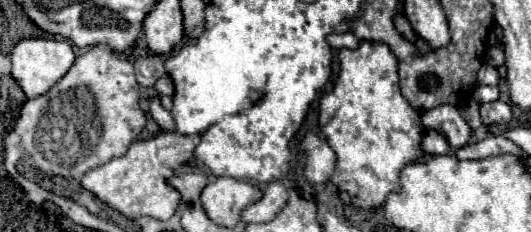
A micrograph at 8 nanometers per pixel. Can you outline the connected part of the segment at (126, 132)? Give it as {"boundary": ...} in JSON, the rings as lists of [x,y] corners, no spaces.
{"boundary":[[[92,46],[88,52],[80,54],[68,74],[56,82],[46,94],[26,100],[20,112],[20,120],[16,124],[22,144],[30,154],[34,168],[50,168],[50,174],[68,176],[68,178],[82,178],[88,170],[106,164],[116,156],[124,156],[128,146],[138,138],[142,128],[146,126],[146,114],[140,108],[140,86],[134,78],[132,62],[120,58],[112,50]]]}

